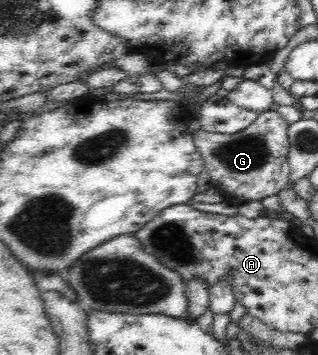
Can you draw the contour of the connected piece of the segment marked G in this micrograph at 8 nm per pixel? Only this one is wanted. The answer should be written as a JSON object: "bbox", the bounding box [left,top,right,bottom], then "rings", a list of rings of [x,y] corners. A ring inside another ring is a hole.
{"bbox":[193,111,289,203],"rings":[[[265,111],[247,129],[223,135],[201,131],[193,137],[193,143],[203,160],[205,171],[209,173],[213,187],[227,199],[237,203],[245,200],[259,200],[267,195],[277,194],[288,182],[289,165],[289,123],[277,111]]]}

